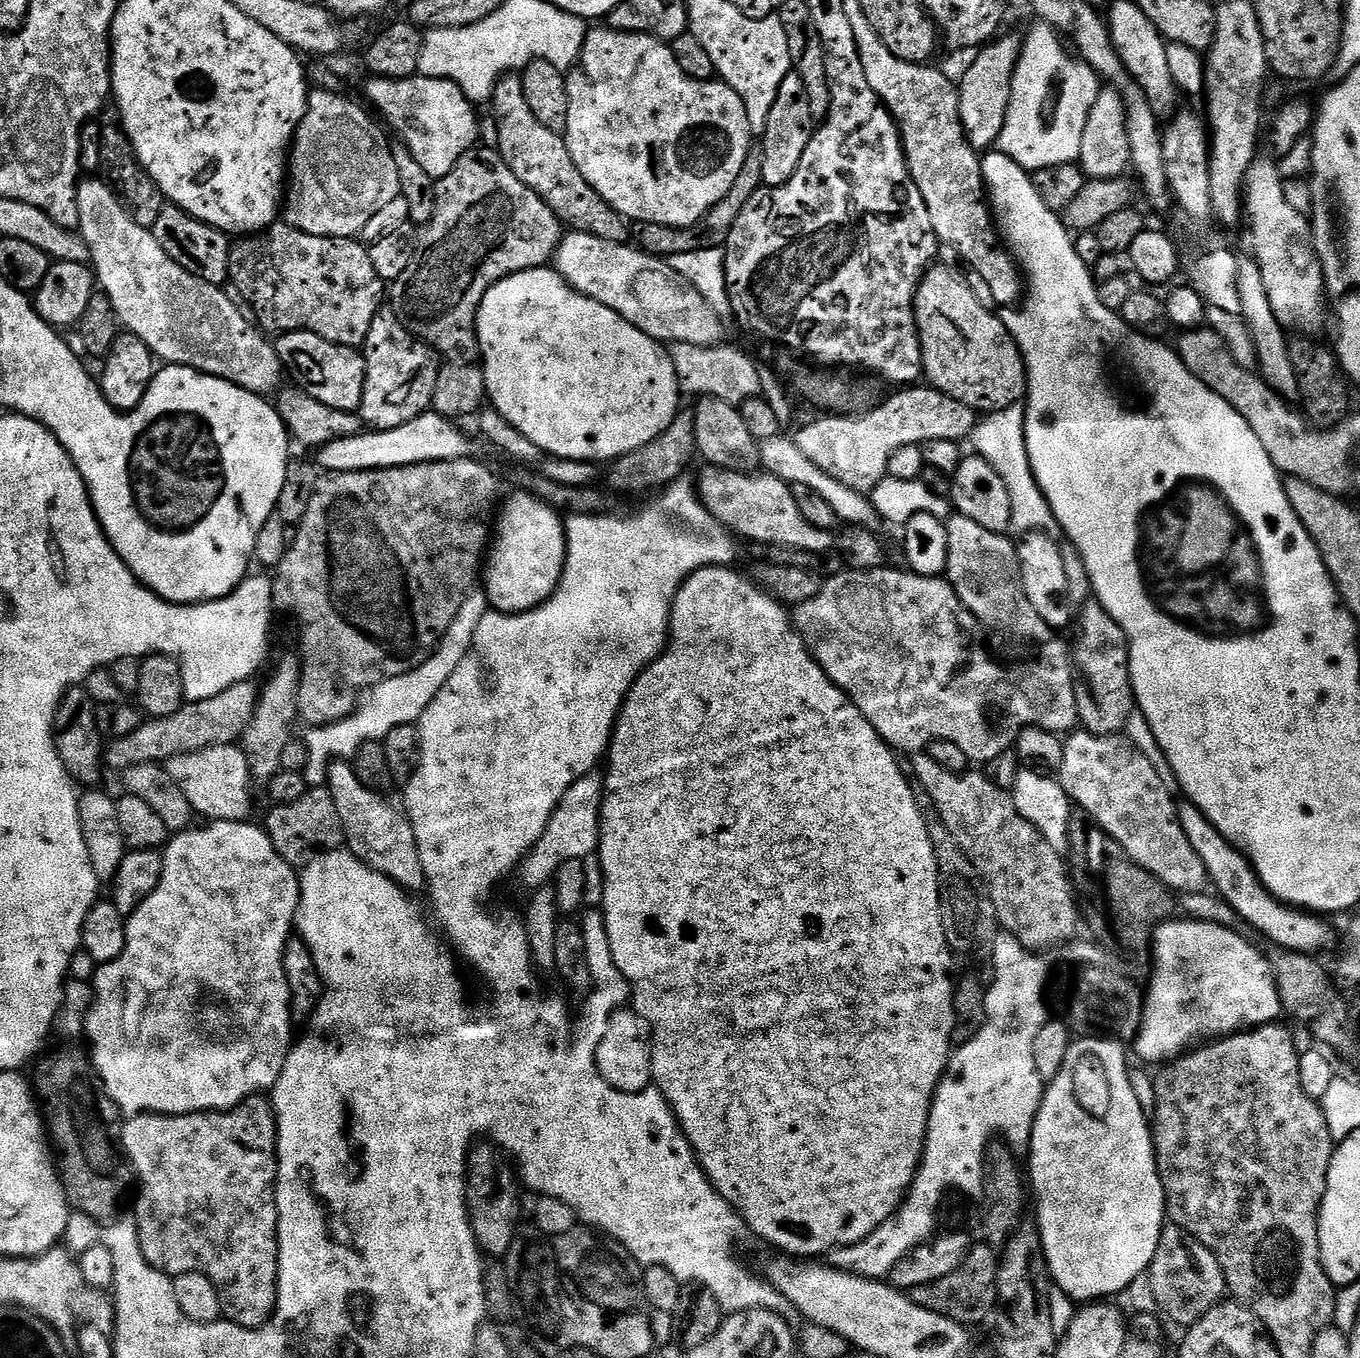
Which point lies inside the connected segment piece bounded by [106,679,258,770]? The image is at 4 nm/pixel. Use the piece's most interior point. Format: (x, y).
(202, 723)

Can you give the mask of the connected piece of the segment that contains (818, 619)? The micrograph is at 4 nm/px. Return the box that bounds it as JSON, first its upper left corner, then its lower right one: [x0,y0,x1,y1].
[790,568,1080,765]

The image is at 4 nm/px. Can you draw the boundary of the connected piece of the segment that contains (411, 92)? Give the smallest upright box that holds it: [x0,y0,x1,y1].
[365,74,478,178]

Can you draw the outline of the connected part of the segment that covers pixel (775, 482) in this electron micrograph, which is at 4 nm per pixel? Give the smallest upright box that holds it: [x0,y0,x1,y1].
[695,466,833,554]

